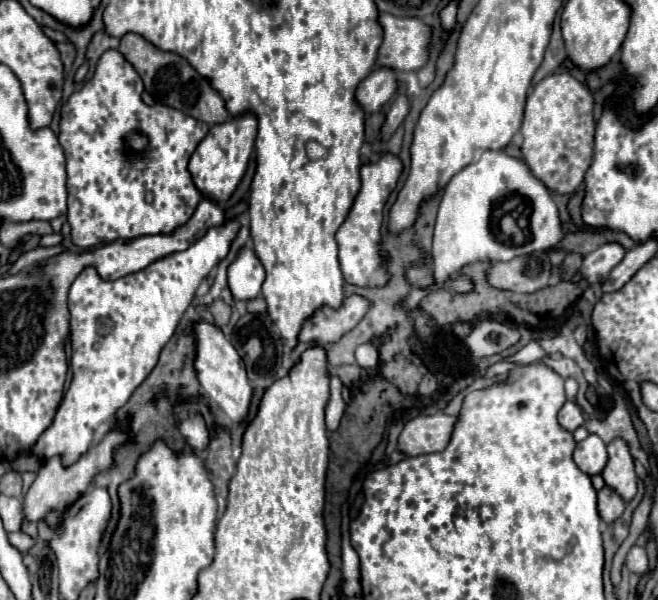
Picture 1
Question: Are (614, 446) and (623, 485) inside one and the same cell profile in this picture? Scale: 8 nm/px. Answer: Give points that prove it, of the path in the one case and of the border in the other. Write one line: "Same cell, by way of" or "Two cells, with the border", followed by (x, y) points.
Same cell, by way of (621, 449)

